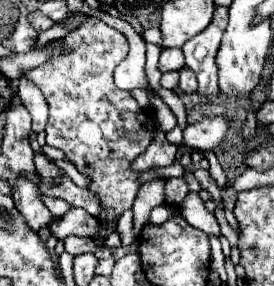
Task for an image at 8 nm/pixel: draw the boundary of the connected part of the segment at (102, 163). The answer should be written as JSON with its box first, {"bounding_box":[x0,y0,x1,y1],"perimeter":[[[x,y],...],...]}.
{"bounding_box":[24,18,154,248],"perimeter":[[[88,18],[78,30],[70,32],[64,40],[58,40],[58,42],[50,42],[50,44],[64,44],[68,46],[72,52],[68,54],[60,54],[52,60],[48,60],[46,64],[42,64],[40,68],[34,68],[34,70],[28,70],[24,76],[34,82],[48,106],[50,106],[50,116],[48,116],[48,122],[46,122],[46,144],[48,146],[54,146],[54,148],[60,148],[64,150],[66,158],[88,178],[92,178],[92,184],[88,186],[94,194],[98,194],[100,198],[100,206],[102,206],[102,214],[100,214],[100,222],[102,222],[102,236],[96,238],[96,246],[98,248],[104,248],[104,238],[106,238],[106,214],[110,208],[116,210],[116,218],[132,208],[132,202],[136,198],[136,192],[140,188],[140,184],[136,182],[142,174],[136,174],[130,170],[130,164],[136,160],[136,156],[140,156],[148,146],[150,142],[154,140],[154,122],[150,118],[150,114],[146,112],[140,112],[138,110],[138,104],[136,100],[132,98],[130,92],[126,90],[120,90],[116,88],[114,84],[114,78],[112,78],[112,72],[116,68],[116,64],[120,64],[126,54],[128,54],[128,40],[122,32],[118,32],[116,28],[104,24],[102,20],[96,20],[96,18]]]}

